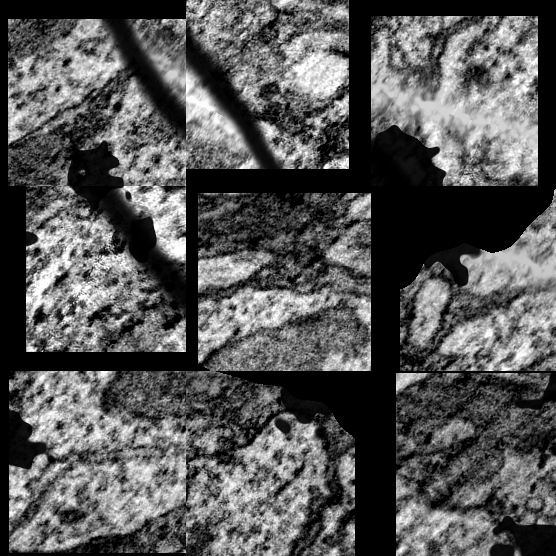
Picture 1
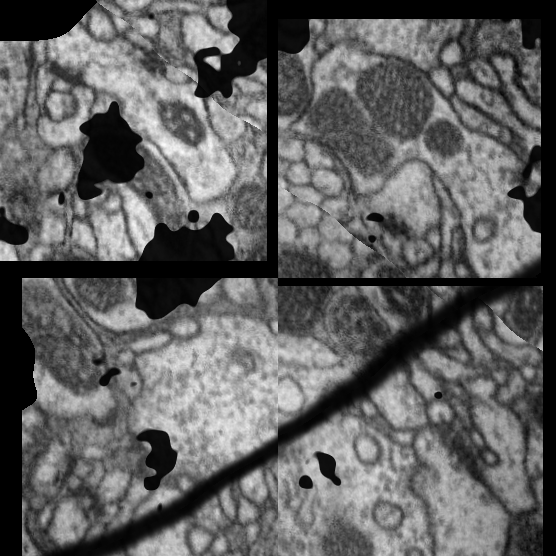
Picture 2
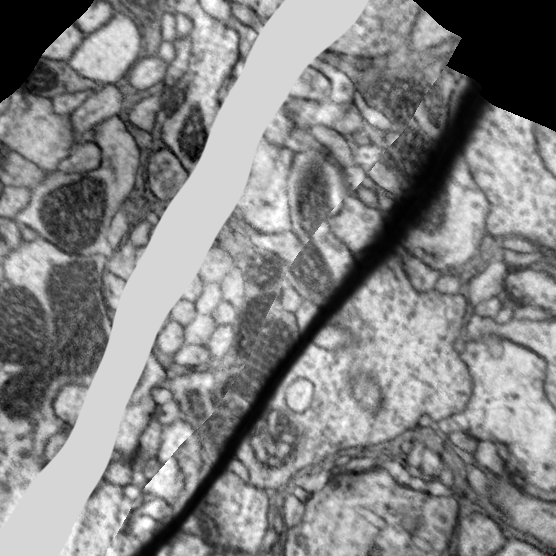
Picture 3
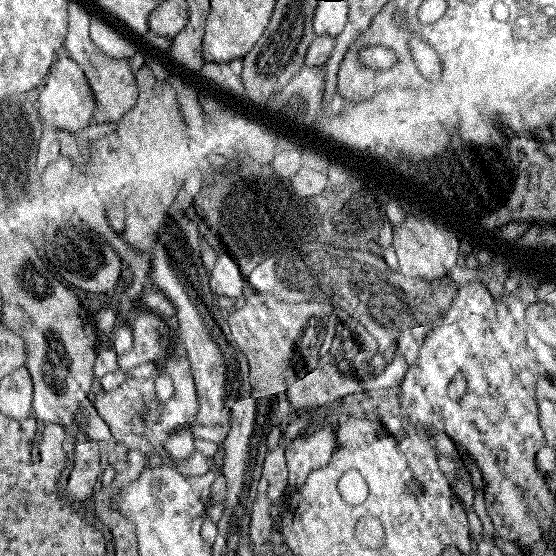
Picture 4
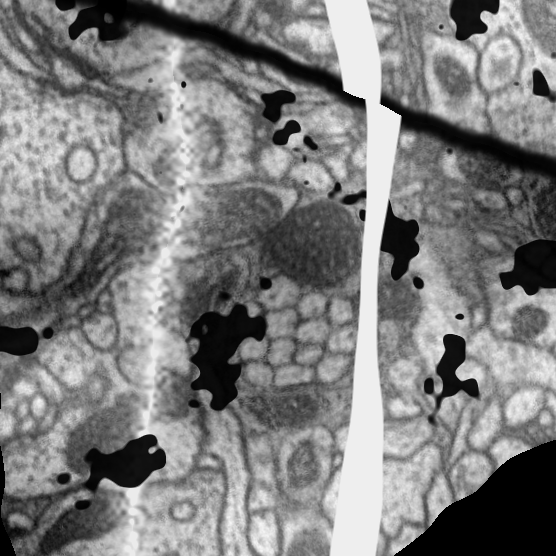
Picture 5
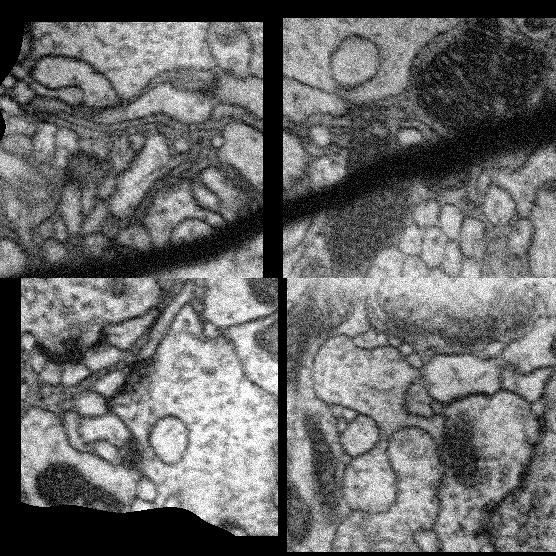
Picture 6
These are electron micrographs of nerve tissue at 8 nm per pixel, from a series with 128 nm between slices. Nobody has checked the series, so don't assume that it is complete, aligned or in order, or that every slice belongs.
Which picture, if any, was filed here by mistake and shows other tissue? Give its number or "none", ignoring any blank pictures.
1

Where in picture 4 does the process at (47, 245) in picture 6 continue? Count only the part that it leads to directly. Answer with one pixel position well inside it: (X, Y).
(262, 527)

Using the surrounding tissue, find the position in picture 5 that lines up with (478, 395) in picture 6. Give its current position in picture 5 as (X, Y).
(172, 398)

